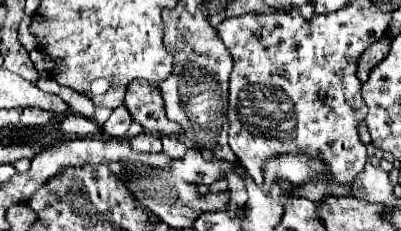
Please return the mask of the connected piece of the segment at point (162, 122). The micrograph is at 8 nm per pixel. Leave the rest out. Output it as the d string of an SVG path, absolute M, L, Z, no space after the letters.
M133 80L127 86L125 94L125 106L131 112L133 120L143 126L143 132L147 134L181 134L183 130L169 122L165 116L165 106L159 88L147 86L147 82Z

